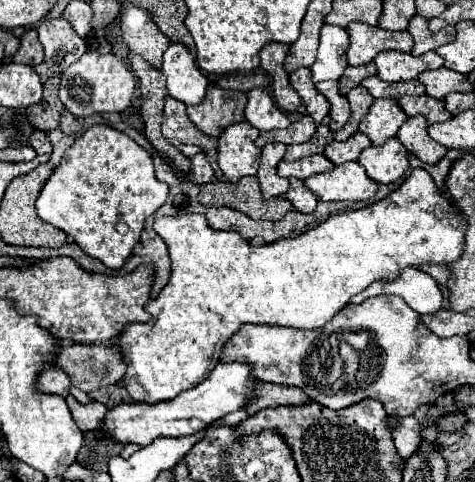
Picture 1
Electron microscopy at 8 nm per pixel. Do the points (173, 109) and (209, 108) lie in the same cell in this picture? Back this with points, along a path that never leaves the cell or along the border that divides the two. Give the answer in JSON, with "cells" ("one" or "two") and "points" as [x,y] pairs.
{"cells":"two","points":[[187,106],[186,113],[190,121],[202,133],[217,138]]}

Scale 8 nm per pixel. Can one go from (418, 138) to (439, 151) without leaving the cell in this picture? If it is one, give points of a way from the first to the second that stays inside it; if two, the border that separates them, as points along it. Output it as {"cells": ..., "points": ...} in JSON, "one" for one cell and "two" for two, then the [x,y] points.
{"cells":"one","points":[[435,154]]}

